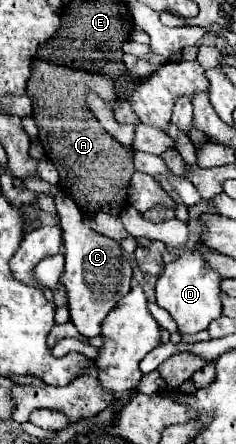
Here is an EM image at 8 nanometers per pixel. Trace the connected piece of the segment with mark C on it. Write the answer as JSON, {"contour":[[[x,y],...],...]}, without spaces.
{"contour":[[[60,191],[54,197],[54,204],[60,217],[60,227],[64,231],[66,271],[60,281],[68,291],[70,319],[82,335],[96,337],[102,331],[104,317],[130,291],[132,267],[122,257],[124,251],[122,251],[120,243],[94,231],[90,227],[90,221],[84,217],[84,213],[68,195]]]}

